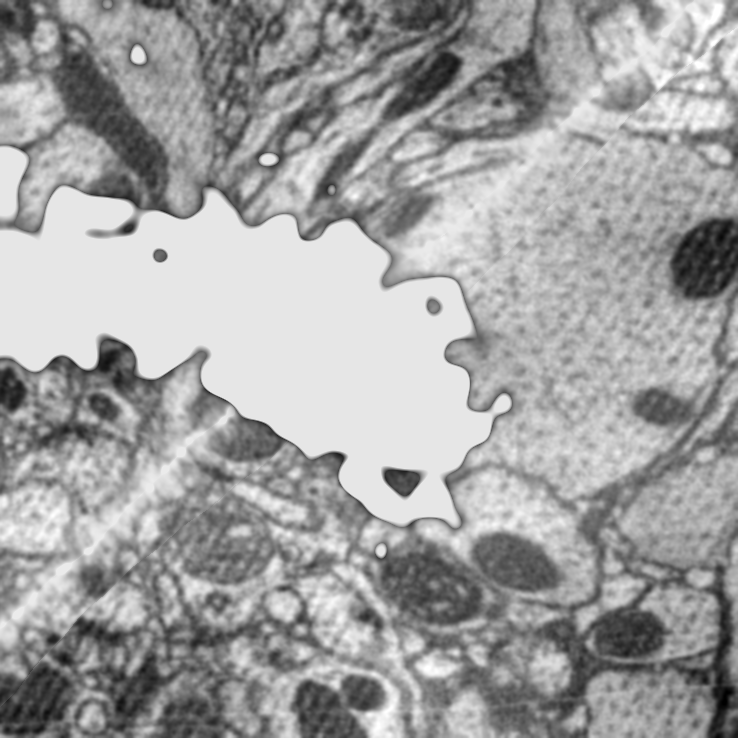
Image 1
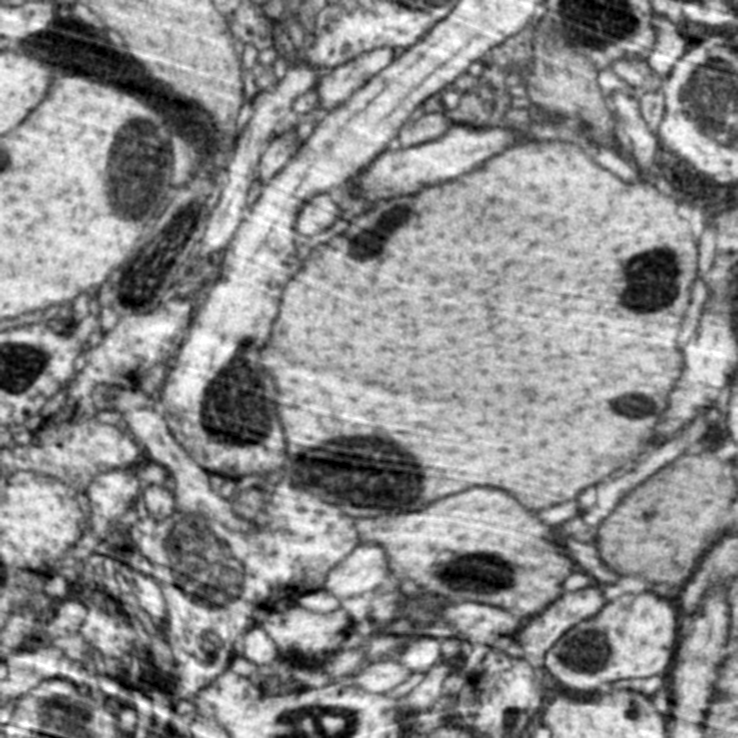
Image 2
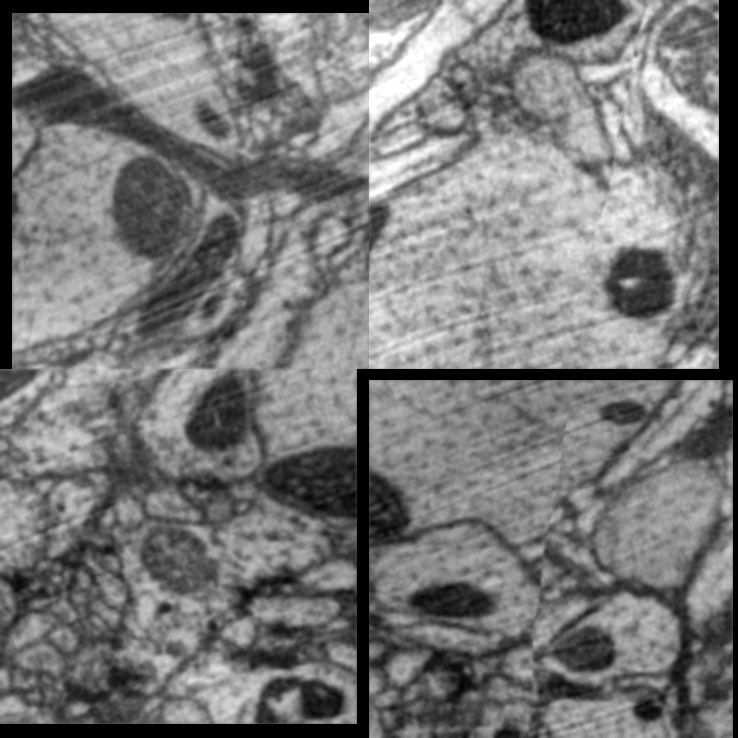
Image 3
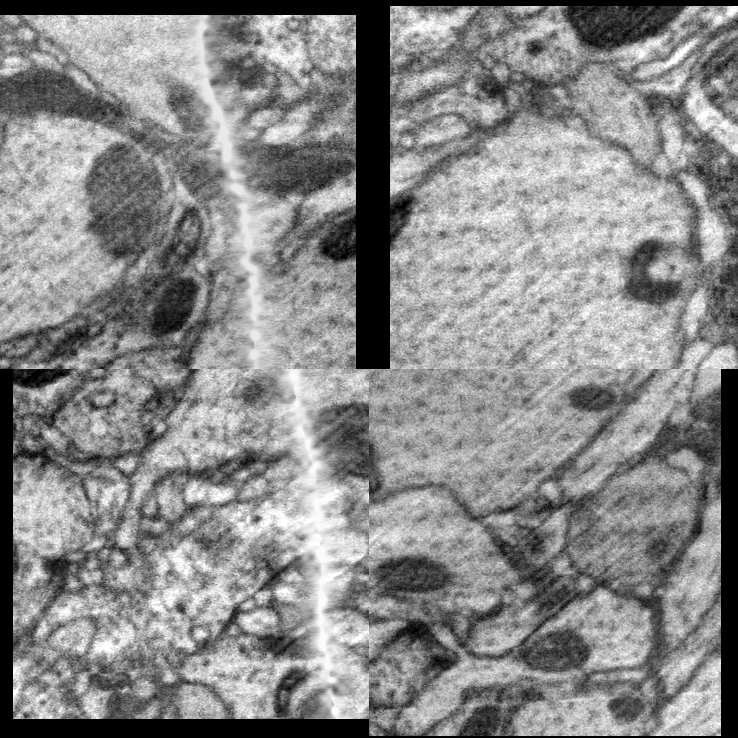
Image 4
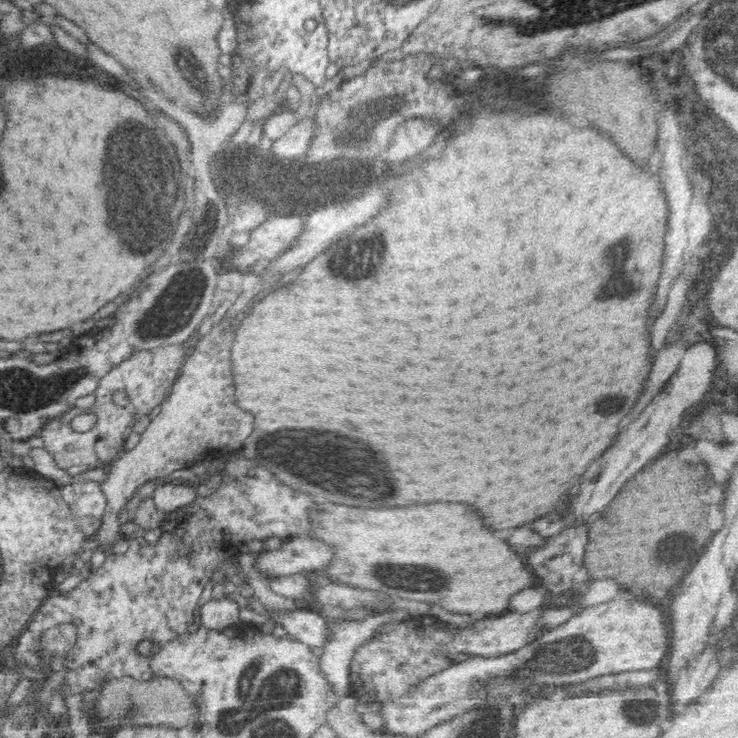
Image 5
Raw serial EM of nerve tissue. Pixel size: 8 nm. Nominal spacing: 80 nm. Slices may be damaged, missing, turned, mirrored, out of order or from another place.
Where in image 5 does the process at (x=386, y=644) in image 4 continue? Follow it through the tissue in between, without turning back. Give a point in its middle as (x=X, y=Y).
(x=350, y=635)

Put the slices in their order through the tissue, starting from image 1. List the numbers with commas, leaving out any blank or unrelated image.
1, 2, 3, 4, 5

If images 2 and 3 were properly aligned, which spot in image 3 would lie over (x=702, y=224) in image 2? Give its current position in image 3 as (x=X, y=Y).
(x=705, y=214)

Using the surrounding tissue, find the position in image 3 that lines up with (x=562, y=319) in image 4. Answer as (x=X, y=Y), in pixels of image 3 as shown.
(x=527, y=350)

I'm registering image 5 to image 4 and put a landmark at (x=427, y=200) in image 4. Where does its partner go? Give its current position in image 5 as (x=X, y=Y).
(x=411, y=227)

